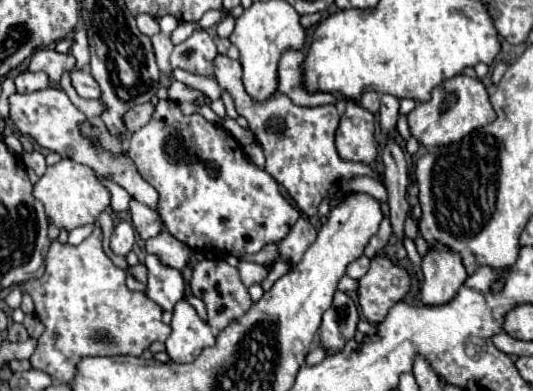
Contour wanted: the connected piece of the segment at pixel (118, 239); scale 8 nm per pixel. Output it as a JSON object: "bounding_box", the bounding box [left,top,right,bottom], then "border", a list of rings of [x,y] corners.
{"bounding_box":[111,222,135,256],"border":[[[119,222],[113,230],[113,236],[111,236],[111,250],[117,254],[117,256],[125,256],[131,246],[135,242],[135,232],[133,232],[133,226],[129,222]]]}

